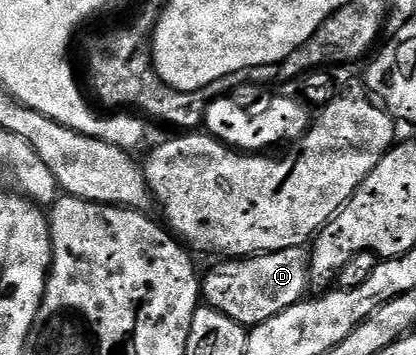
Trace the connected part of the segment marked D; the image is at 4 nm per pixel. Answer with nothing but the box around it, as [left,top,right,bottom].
[203,247,310,326]

